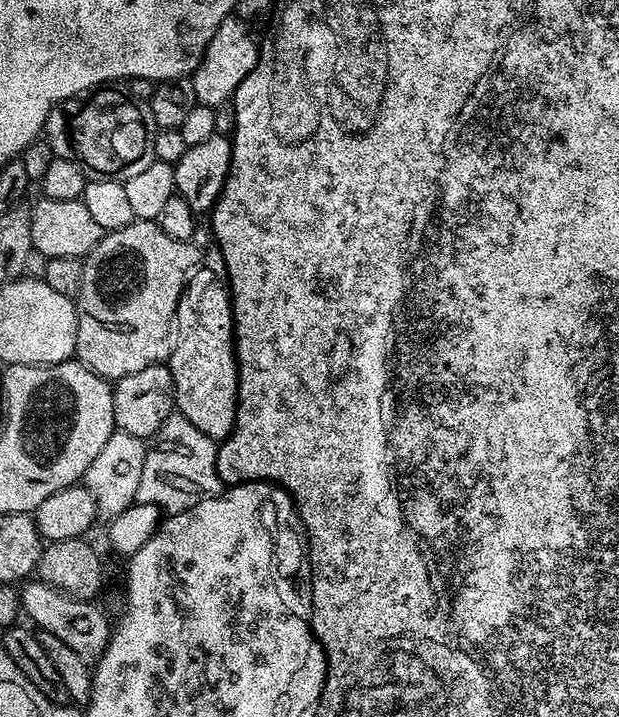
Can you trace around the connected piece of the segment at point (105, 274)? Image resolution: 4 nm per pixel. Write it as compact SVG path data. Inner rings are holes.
M133 219L131 224L105 231L80 266L80 288L74 297L75 359L109 382L134 374L142 366L165 363L172 352L176 307L186 287L187 272L200 260L200 252L193 244L170 237L154 220Z

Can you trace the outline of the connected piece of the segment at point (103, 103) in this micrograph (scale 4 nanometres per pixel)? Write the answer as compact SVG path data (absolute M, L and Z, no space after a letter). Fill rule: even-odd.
M104 86L83 98L57 104L48 112L43 135L48 136L53 157L74 162L93 177L123 182L156 159L154 138L158 129L143 99L116 88Z

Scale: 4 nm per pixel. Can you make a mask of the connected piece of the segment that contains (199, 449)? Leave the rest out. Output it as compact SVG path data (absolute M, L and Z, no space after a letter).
M168 416L145 447L138 486L142 486L142 482L202 482L202 492L208 496L219 496L222 481L216 469L217 447L217 441L202 434L202 430L198 430L198 426L191 424L185 416Z

